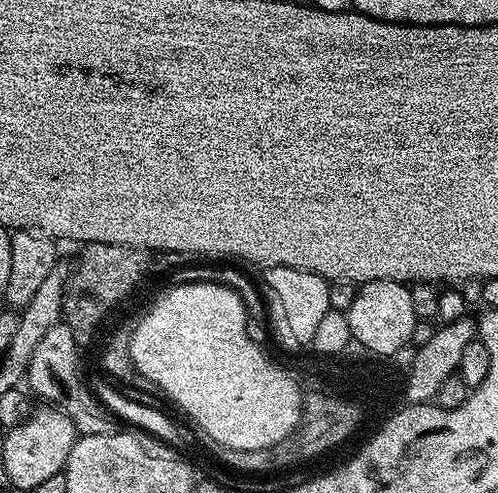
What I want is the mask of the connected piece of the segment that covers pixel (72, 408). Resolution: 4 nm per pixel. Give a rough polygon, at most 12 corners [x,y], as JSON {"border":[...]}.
{"border":[[51,325],[27,376],[34,396],[69,415],[81,435],[115,433],[119,420],[81,380],[79,344]]}

